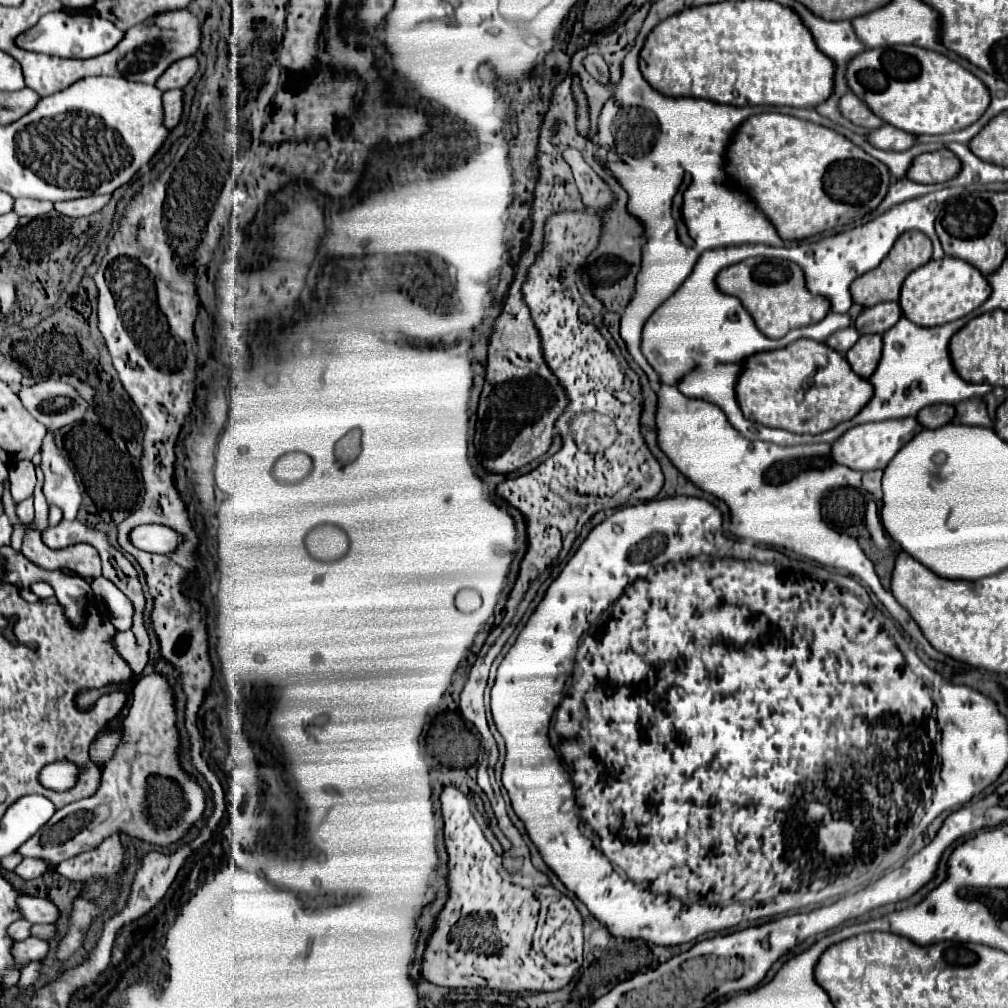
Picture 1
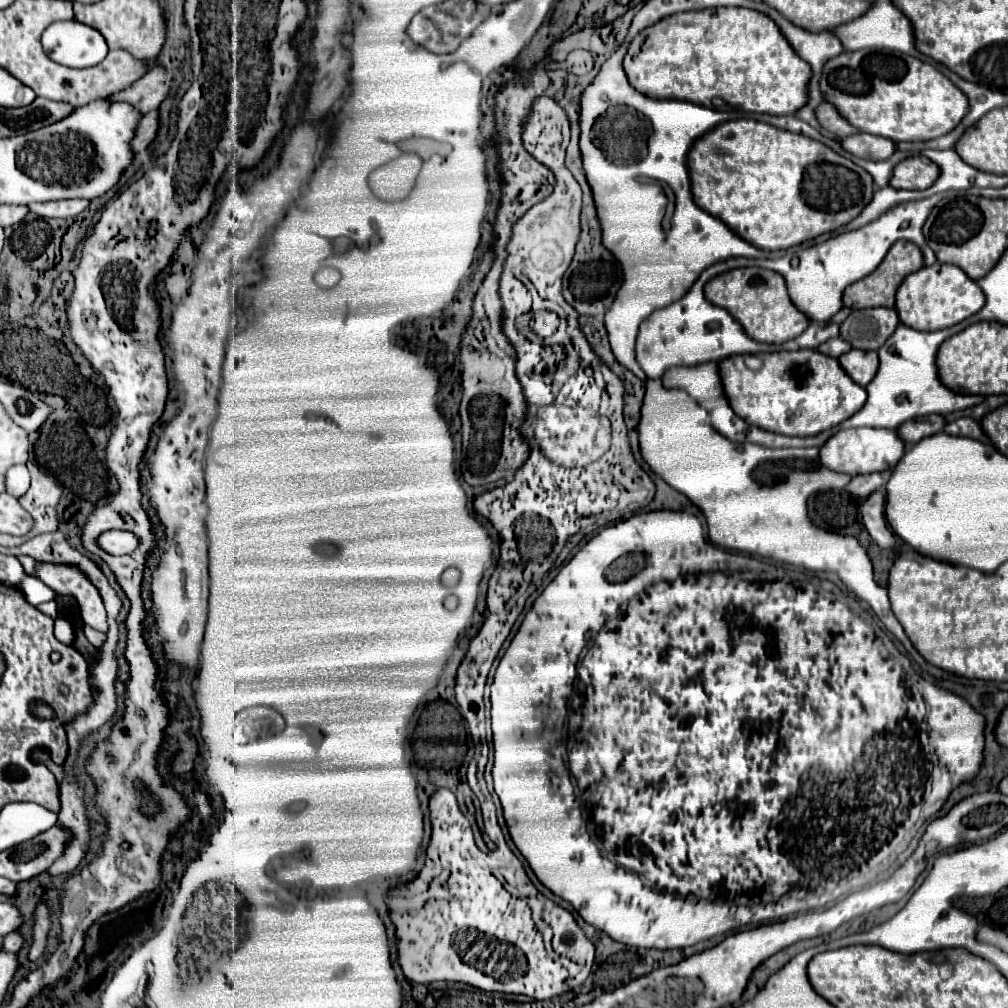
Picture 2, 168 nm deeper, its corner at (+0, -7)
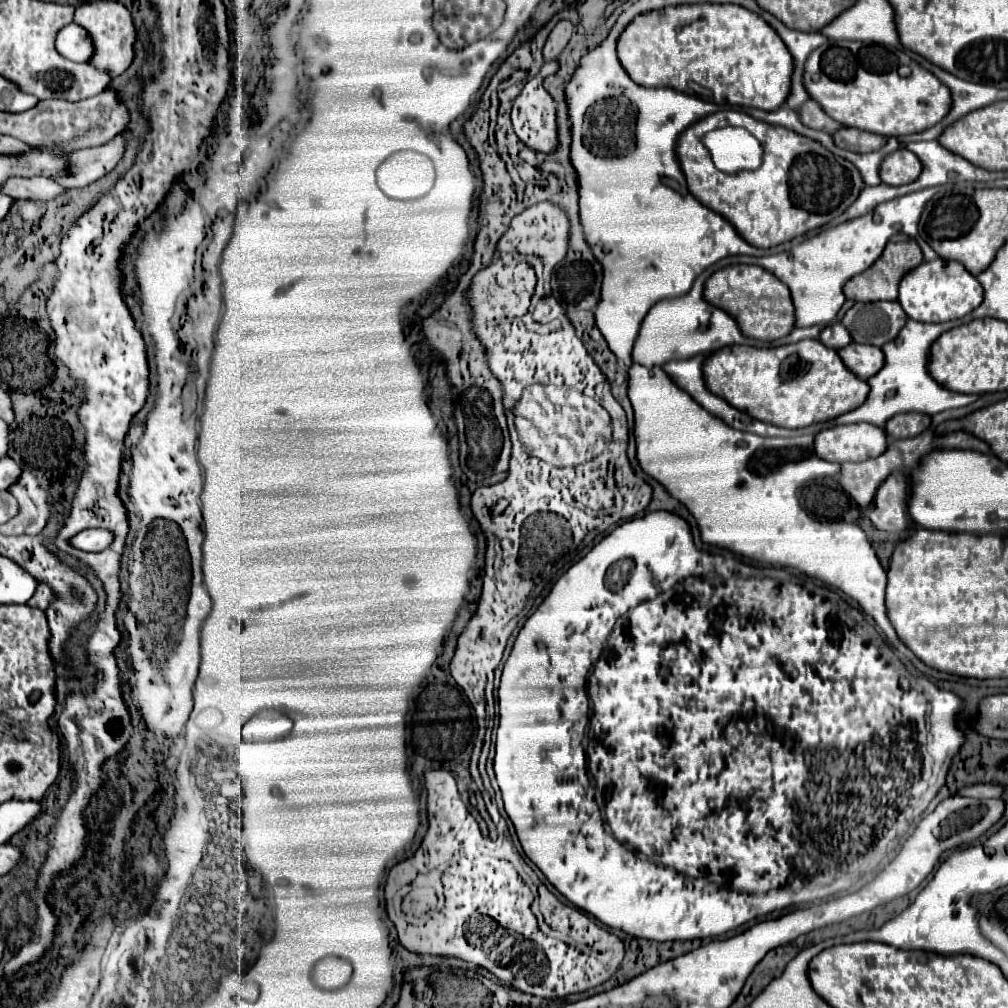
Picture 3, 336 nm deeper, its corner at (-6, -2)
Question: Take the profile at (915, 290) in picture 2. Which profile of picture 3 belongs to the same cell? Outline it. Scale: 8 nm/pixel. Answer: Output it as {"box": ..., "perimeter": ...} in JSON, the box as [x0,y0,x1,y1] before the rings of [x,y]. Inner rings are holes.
{"box":[898,259,984,323],"perimeter":[[[936,259],[924,261],[904,275],[904,279],[900,281],[898,303],[902,305],[906,315],[914,321],[942,323],[972,313],[972,309],[976,309],[982,303],[982,297],[984,297],[982,285],[958,261]]]}

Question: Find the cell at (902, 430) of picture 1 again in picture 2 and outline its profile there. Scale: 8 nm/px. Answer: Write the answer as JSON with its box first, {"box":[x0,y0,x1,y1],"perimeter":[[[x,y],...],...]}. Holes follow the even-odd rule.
{"box":[820,428,904,476],"perimeter":[[[850,428],[840,430],[828,438],[828,442],[820,448],[820,464],[834,470],[844,472],[850,476],[880,472],[894,468],[904,454],[904,442],[896,436],[894,430],[876,430],[876,428]]]}

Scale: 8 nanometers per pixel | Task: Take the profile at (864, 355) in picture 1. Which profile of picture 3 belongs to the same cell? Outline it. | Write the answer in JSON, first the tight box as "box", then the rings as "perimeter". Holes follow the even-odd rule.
{"box":[838,343,884,381],"perimeter":[[[850,343],[844,349],[838,351],[844,365],[856,373],[856,377],[868,381],[872,375],[876,375],[882,365],[884,365],[884,353],[878,347],[870,347],[870,345],[858,345],[858,343]]]}

